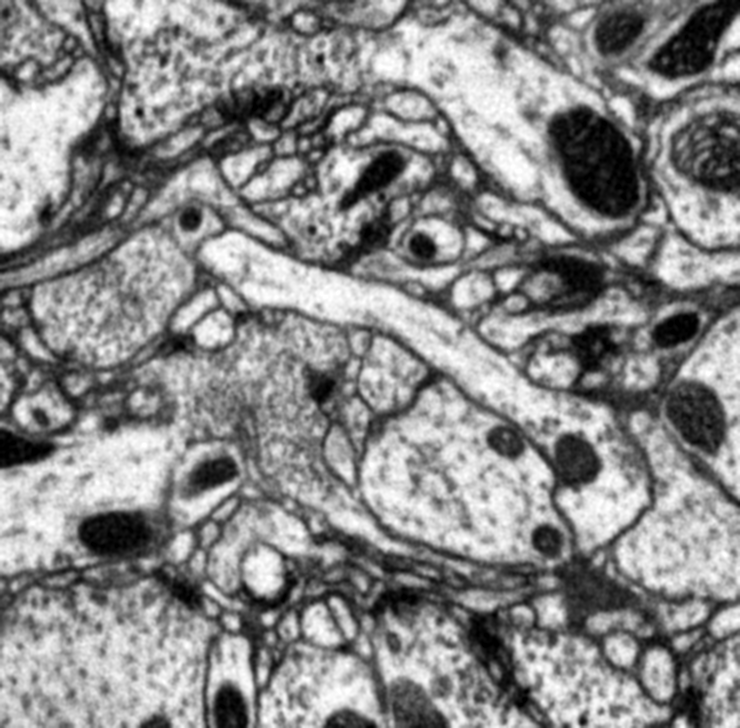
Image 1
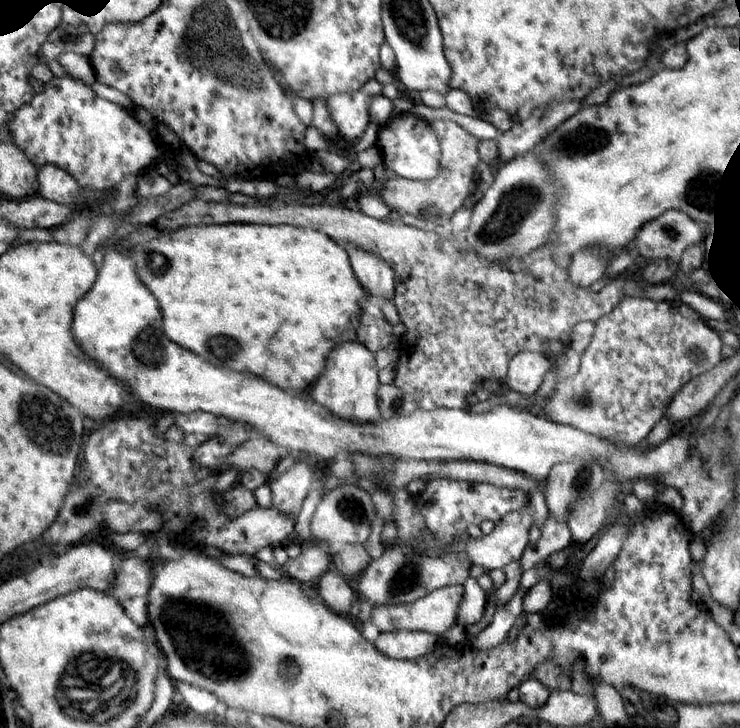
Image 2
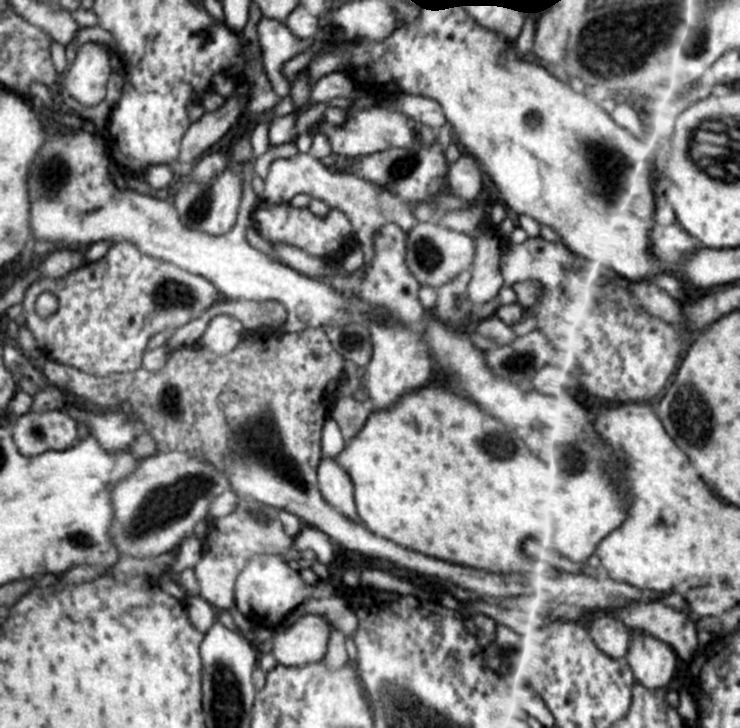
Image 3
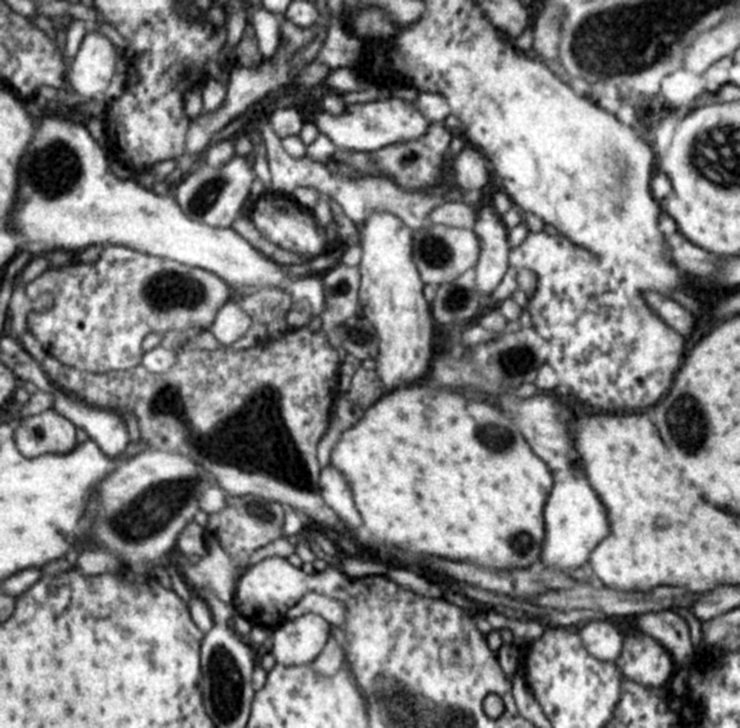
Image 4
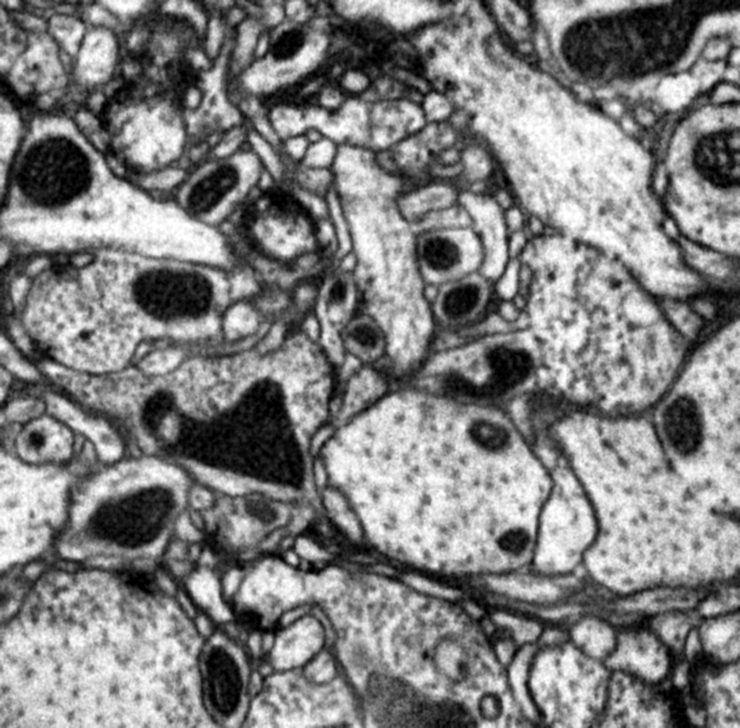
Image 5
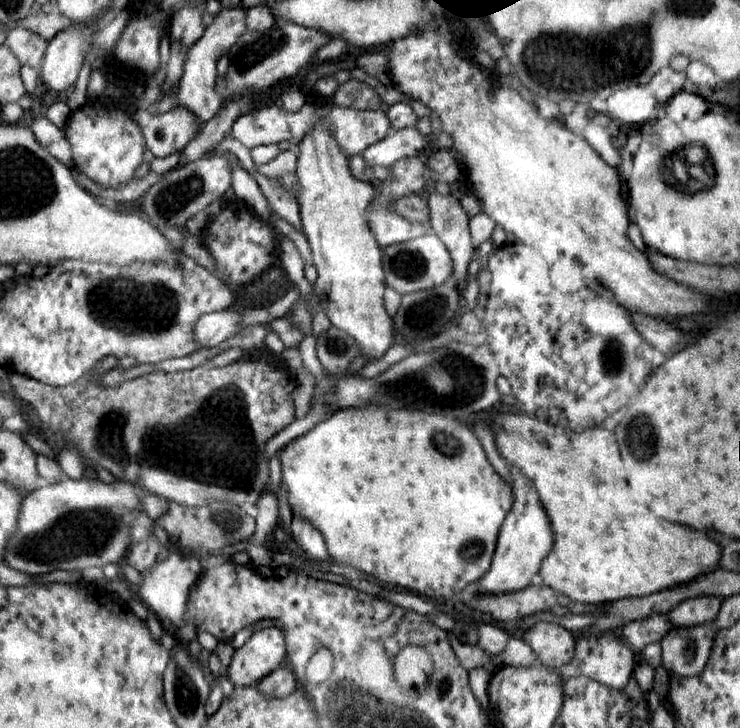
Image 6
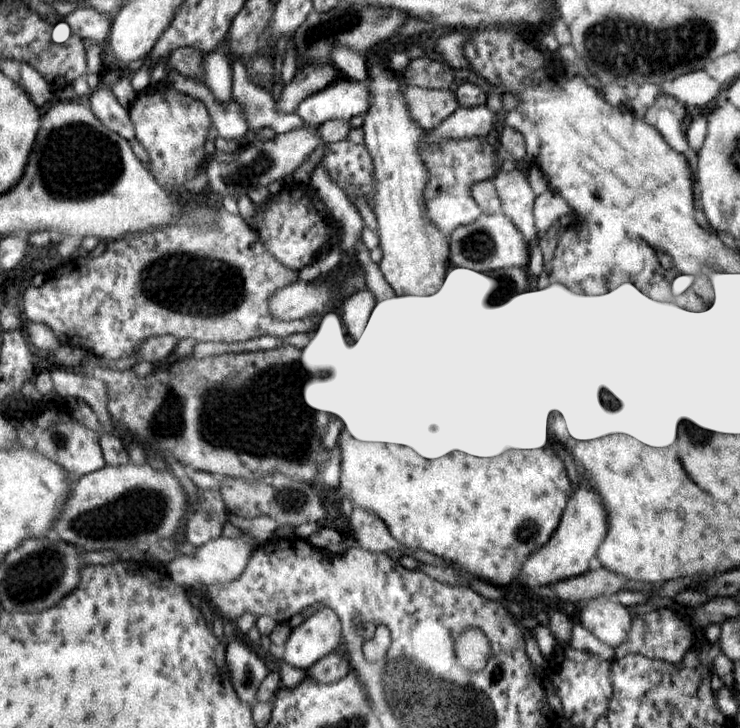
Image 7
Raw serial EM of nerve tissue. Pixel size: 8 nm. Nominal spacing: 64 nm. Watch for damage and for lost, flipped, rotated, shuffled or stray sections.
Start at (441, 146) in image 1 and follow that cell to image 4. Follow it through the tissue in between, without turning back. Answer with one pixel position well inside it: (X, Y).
(366, 127)

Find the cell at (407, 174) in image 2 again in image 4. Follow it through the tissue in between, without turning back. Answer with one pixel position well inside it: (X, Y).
(427, 709)

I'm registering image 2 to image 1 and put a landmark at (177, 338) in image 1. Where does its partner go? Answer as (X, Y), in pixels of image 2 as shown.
(564, 352)

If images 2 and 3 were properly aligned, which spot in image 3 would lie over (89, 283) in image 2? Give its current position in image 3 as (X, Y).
(613, 536)

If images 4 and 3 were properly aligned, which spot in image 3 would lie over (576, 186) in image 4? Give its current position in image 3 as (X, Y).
(575, 191)

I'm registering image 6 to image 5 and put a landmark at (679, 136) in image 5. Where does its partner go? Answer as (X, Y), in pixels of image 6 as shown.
(642, 145)

